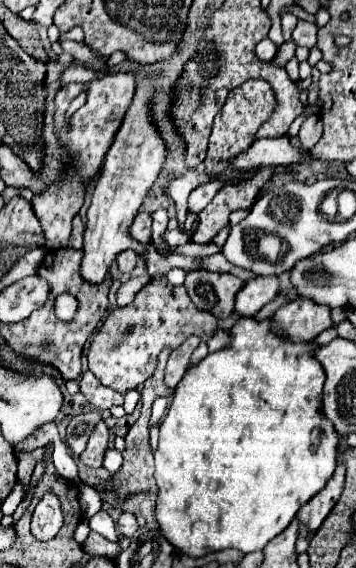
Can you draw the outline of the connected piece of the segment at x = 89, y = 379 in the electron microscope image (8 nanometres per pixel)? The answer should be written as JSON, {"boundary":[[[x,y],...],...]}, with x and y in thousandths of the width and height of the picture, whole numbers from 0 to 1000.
{"boundary":[[[242,655],[225,669],[225,690],[242,697],[253,711],[264,711],[281,722],[309,722],[317,715],[346,711],[346,697],[323,687],[309,687],[275,673],[275,665],[258,655]]]}

